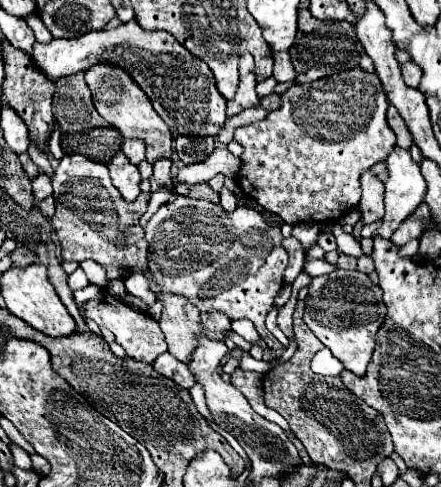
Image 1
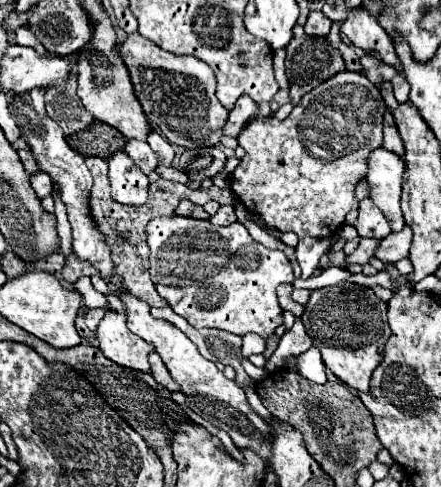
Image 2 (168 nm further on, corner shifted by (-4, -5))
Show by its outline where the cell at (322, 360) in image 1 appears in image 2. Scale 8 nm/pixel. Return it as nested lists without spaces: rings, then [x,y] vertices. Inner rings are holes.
[[[310,347],[306,353],[296,355],[296,357],[288,357],[284,361],[286,367],[292,367],[296,371],[300,371],[306,379],[314,381],[314,383],[324,383],[326,381],[326,365],[320,357],[320,351],[316,347]]]

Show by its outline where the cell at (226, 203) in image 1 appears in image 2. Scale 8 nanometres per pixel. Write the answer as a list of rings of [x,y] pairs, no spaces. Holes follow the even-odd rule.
[[[222,205],[218,209],[218,213],[214,217],[210,217],[214,225],[220,225],[220,227],[226,227],[226,225],[232,225],[236,221],[236,215],[234,215],[234,207],[232,205]]]

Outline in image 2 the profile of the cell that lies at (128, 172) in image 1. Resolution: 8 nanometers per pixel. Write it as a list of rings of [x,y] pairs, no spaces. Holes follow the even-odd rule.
[[[124,151],[110,155],[106,161],[112,199],[122,205],[142,205],[148,197],[148,175],[144,175]]]

